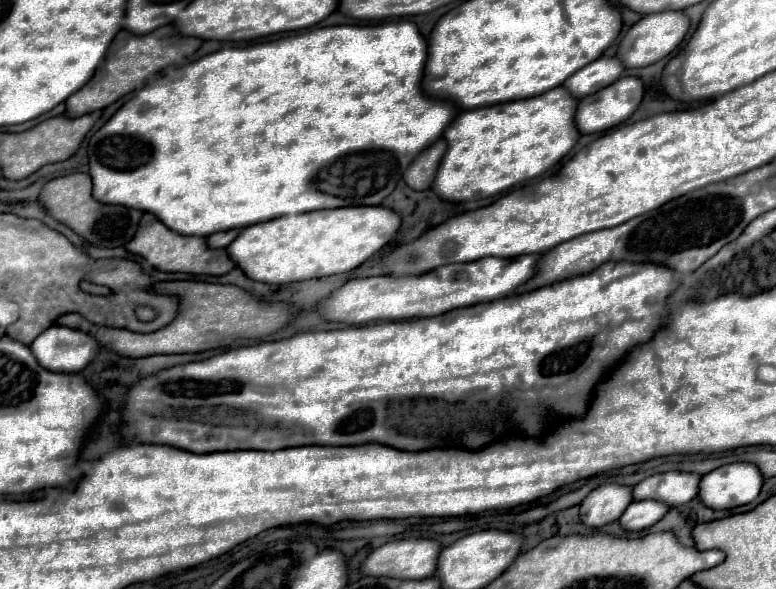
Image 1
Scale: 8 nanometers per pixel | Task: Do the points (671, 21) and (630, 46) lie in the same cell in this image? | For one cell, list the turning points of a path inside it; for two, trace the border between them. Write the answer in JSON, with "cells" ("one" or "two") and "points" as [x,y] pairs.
{"cells":"one","points":[[667,22],[633,35]]}

